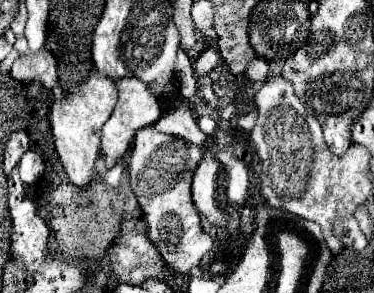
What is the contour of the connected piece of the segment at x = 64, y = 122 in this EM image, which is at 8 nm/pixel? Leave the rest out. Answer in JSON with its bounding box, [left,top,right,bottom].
[50,70,118,186]

